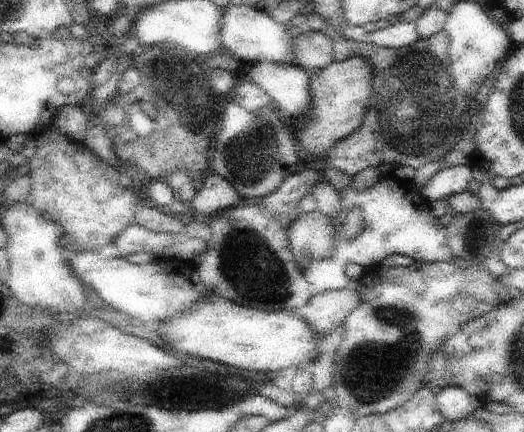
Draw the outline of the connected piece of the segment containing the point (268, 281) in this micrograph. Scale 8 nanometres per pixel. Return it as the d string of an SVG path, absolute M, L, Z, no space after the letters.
M296 171L274 193L209 216L210 248L195 262L195 267L211 293L243 306L263 310L297 313L305 304L309 304L317 291L306 280L299 262L294 261L288 230L302 212L299 206L301 200L313 188L313 184L323 178L322 171Z

